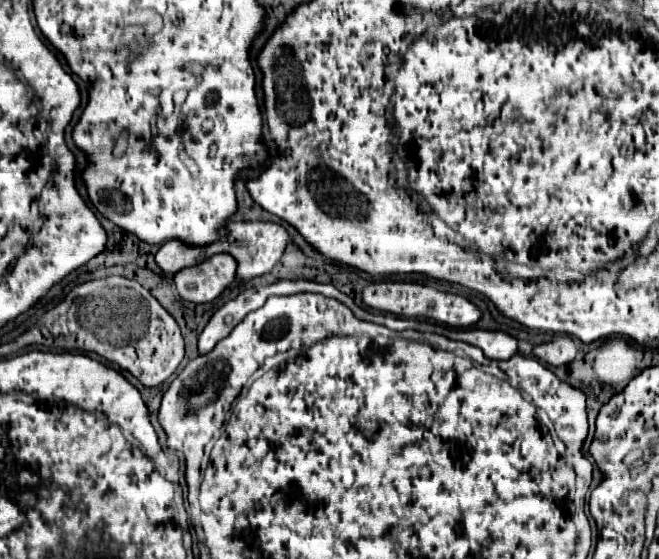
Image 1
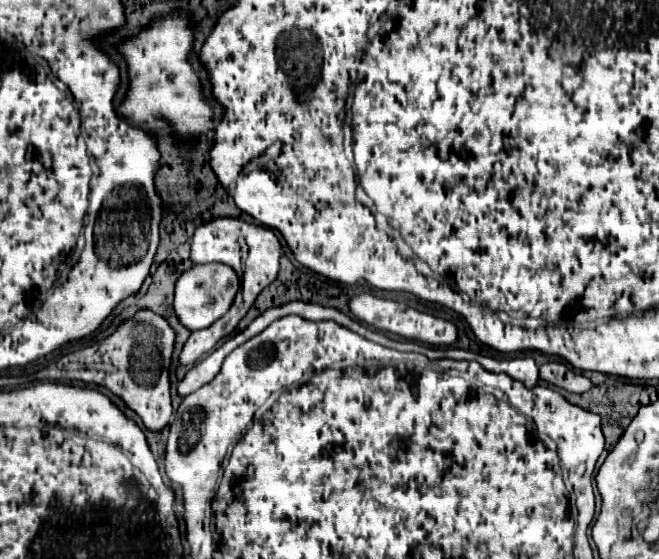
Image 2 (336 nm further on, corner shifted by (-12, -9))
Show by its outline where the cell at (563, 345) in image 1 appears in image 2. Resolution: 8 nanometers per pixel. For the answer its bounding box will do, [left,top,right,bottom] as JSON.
[540,362,592,394]

